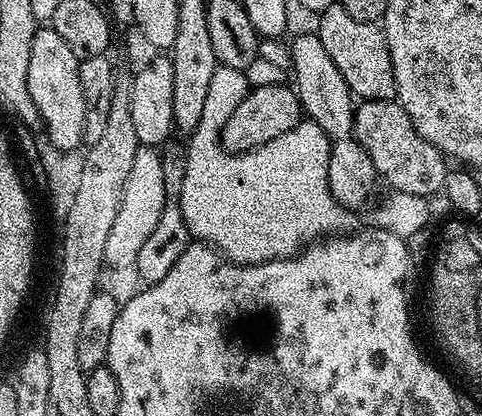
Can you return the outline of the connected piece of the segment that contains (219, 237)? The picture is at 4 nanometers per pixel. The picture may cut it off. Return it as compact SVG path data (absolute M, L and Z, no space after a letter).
M219 67L216 74L212 74L212 86L208 90L208 98L204 101L204 115L200 117L200 126L196 126L196 130L189 135L190 145L186 148L186 173L182 176L182 193L176 196L178 205L182 207L184 214L184 223L188 226L191 237L195 241L205 242L219 249L227 260L231 260L233 264L263 264L264 262L272 262L273 260L288 260L298 255L303 248L321 241L323 238L329 238L335 234L346 234L351 231L350 228L354 224L355 213L351 209L338 204L336 198L332 196L328 184L328 164L330 156L329 137L326 136L324 130L316 124L316 122L303 118L298 121L297 126L292 130L288 130L288 134L280 134L280 138L272 138L272 142L268 142L259 148L253 148L250 152L228 152L222 147L222 127L224 122L228 122L228 114L232 108L240 103L248 91L248 83L246 84L247 73L240 68L223 68Z

